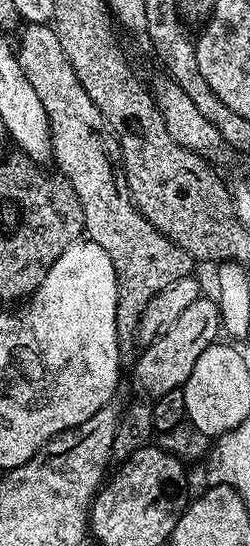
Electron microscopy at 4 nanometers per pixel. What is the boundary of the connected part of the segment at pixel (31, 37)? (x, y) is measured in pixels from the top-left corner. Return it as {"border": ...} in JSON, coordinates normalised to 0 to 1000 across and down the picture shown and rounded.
{"border":[[[112,42],[88,53],[96,55],[92,73],[68,79],[76,119],[116,156],[132,156],[132,165],[164,181],[164,192],[180,196],[180,207],[196,214],[212,299],[240,306],[232,311],[308,353],[308,368],[324,368],[344,436],[368,438],[376,445],[404,449],[404,456],[420,456],[420,463],[436,463],[436,478],[452,478],[452,493],[468,500],[476,656],[496,667],[524,668],[536,667],[564,641],[548,626],[548,608],[556,582],[580,559],[596,559],[604,546],[644,537],[644,529],[692,522],[692,515],[768,502],[772,476],[756,463],[740,463],[740,456],[724,456],[692,440],[636,425],[532,370],[484,326],[448,264],[444,269],[428,264],[432,242],[420,238],[404,200],[388,200],[388,192],[356,185],[356,170],[340,170],[324,148],[308,148],[308,134],[292,134],[292,119],[276,119],[276,104],[260,104],[260,90],[244,90],[244,75],[228,75],[216,48],[180,42]]]}

